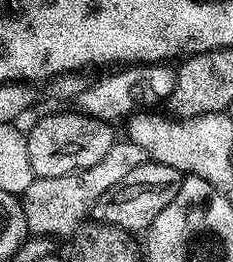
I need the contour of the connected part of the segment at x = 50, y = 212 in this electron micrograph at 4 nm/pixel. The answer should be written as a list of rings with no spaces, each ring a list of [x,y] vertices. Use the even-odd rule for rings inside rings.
[[[125,138],[123,142],[115,142],[111,150],[102,161],[97,162],[95,166],[89,166],[87,170],[79,170],[71,174],[63,174],[59,178],[47,178],[38,176],[27,186],[23,194],[23,203],[25,205],[25,226],[34,236],[47,236],[58,238],[57,236],[68,237],[76,233],[81,227],[83,221],[92,213],[93,203],[111,186],[123,182],[135,166],[143,166],[147,163],[147,155],[143,146],[135,146],[132,140]]]

